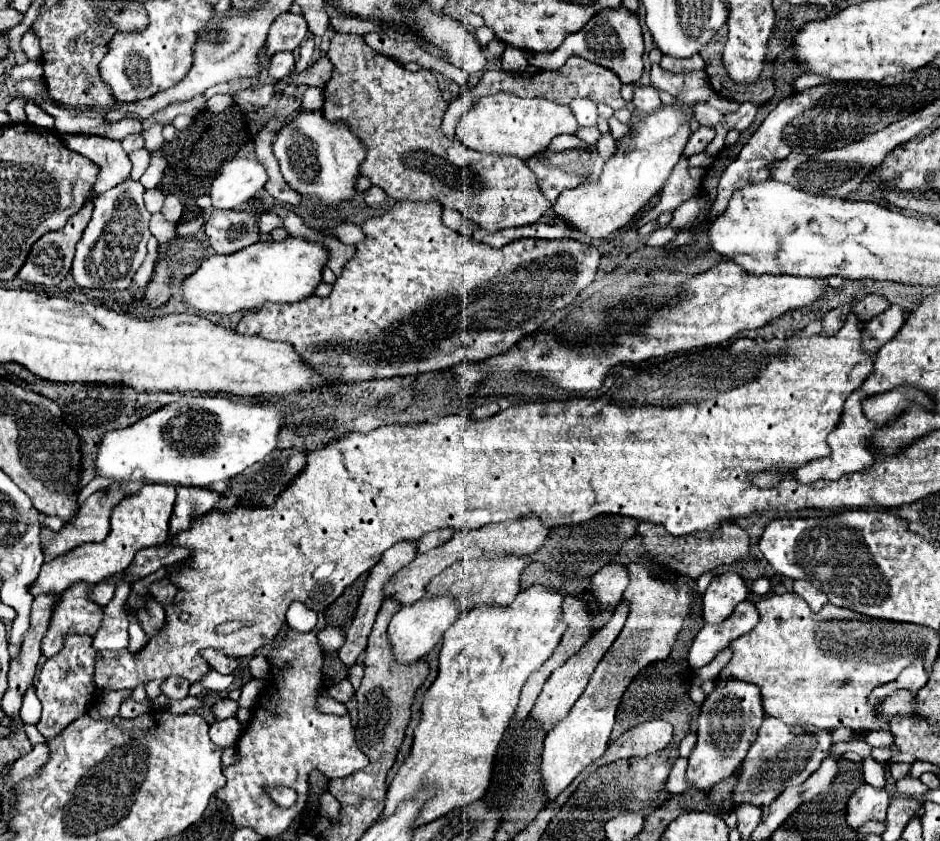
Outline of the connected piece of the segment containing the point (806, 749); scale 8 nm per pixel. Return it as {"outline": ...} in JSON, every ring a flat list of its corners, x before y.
{"outline":[[767,717,759,727,757,741,749,749,745,763,741,763,739,781,733,787,731,799,733,805,739,807,743,803,755,807,767,807,781,795,785,787,801,785,813,771,819,769,821,761,829,755,831,747,831,733,817,731,815,727,799,727,799,725,785,725,779,719]]}

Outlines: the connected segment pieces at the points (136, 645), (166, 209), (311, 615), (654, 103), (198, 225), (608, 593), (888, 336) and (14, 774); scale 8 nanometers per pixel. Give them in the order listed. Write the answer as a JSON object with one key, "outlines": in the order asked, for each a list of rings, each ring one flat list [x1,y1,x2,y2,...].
{"outlines":[[[124,607,129,617,129,651,137,653,141,647,145,647,145,641,149,641,149,637,141,629,141,623,137,623,137,617]],[[167,195,161,213,163,213,163,217,165,217,167,221,177,223,177,219,181,219,181,215,183,215,183,205,181,205,181,201,179,201,175,195]],[[293,603,287,611,287,627,297,633,307,633,315,627,317,613,303,607,303,603]],[[635,87,635,97,633,97,633,105,639,111,645,111,647,115,651,115,653,111,657,111,661,107,661,99,659,93,653,87]],[[191,219,191,221,179,221,177,223,177,237,185,237,185,235,195,235,203,229,204,226,203,220]],[[609,563,591,577,591,593,601,609,613,609,619,605,627,583,629,583,627,567]],[[891,305,881,315,873,317,865,325,865,339,863,339,863,351,869,355,875,355,887,341,891,341,897,331,905,323,905,311,897,305]],[[47,743,35,745,31,753,27,753,25,757,21,757,21,759,17,759,17,761,13,763,7,783,9,783,9,785,19,785,25,777,37,775,37,771,41,771,41,767,47,763,47,757,49,757,49,747,47,747]]]}

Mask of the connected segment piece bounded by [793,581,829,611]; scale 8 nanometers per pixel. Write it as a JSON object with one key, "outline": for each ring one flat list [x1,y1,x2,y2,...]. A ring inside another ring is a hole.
{"outline":[[795,581,795,583,793,583,793,591,795,591,799,597,803,597,813,611,821,611,821,607,829,601,823,591,817,591,811,583,805,583,805,581]]}

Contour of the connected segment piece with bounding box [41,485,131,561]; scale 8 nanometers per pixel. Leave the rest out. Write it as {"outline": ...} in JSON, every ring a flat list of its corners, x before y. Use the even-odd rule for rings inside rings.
{"outline":[[109,485,109,487,93,493,91,497,87,497,87,501,79,509,77,521,65,525,59,533,53,533,47,527,43,527,41,529,41,543,43,543,45,561,51,561,51,559,55,559,55,557,59,557,59,555,63,555,63,553,67,553,67,551,83,545,83,543,101,543,109,535,109,517,111,517,113,507,117,507,117,503,121,499,125,499,127,495,131,495,131,491,125,485,121,485,121,487]]}

